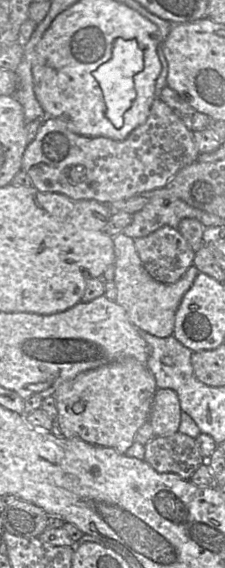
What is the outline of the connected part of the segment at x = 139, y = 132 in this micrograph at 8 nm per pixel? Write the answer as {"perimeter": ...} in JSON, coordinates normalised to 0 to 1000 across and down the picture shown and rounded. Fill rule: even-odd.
{"perimeter":[[[693,171],[649,213],[538,248],[347,238],[298,227],[267,211],[200,206],[156,245],[111,262],[93,299],[133,310],[142,327],[173,336],[276,340],[329,352],[427,352],[453,359],[498,359],[733,327],[800,298],[876,283],[884,273],[858,232],[733,180]]]}

